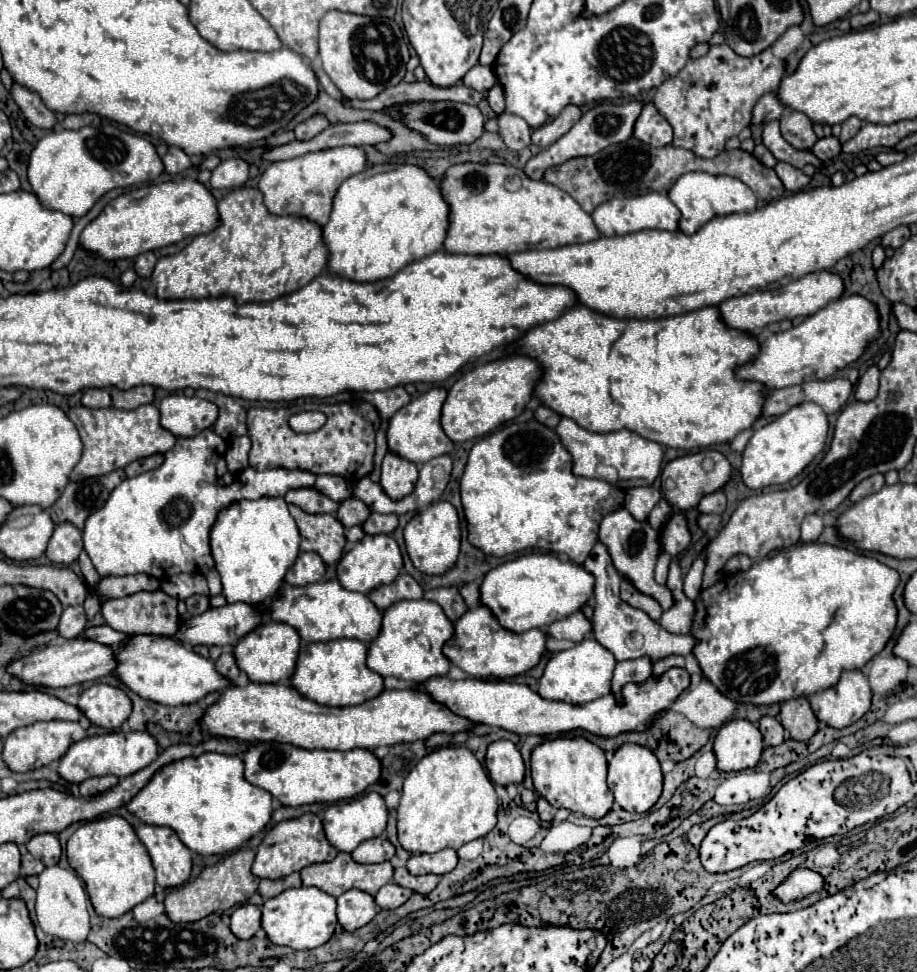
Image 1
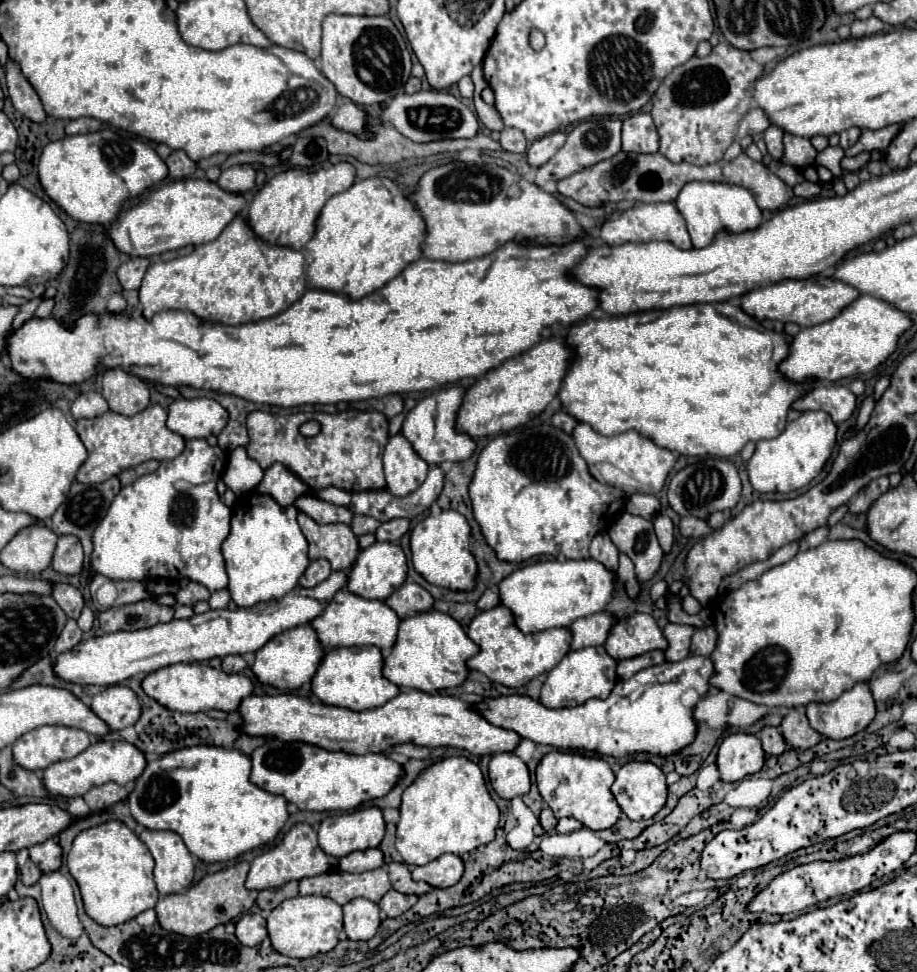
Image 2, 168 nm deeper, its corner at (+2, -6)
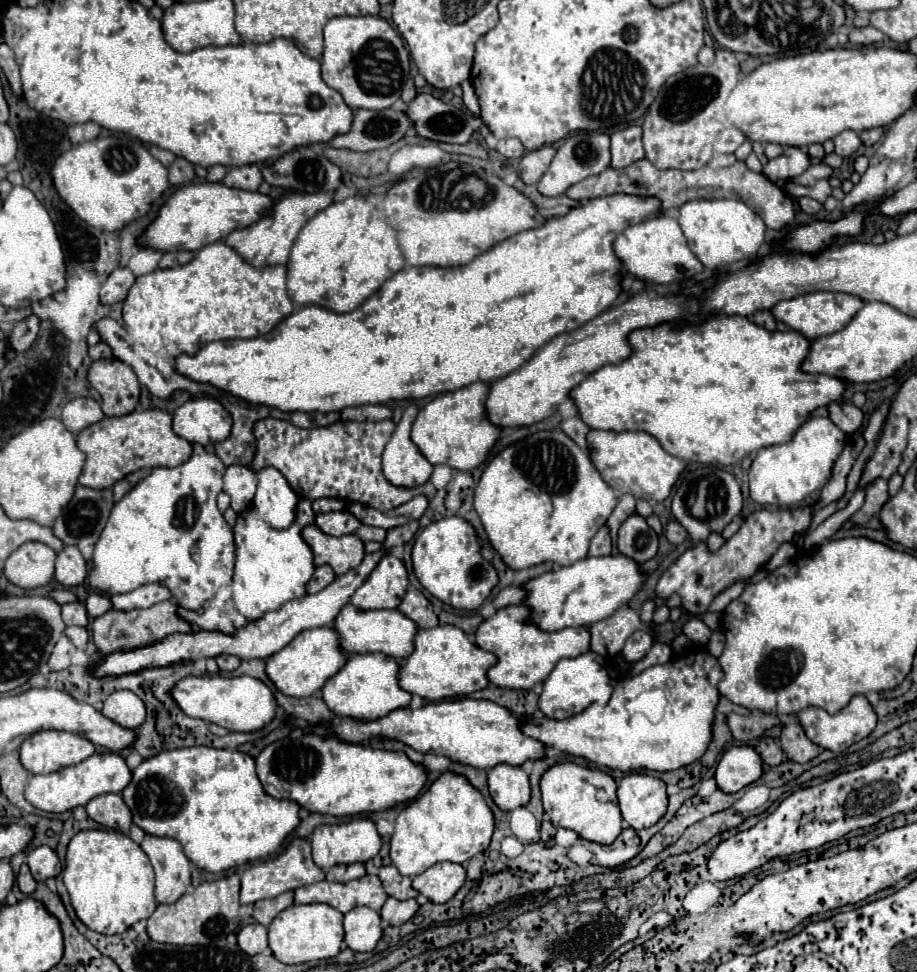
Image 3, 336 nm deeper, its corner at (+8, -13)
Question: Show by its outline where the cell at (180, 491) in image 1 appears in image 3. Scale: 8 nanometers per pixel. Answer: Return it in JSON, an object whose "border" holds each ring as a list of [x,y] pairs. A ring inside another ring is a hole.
{"border":[[[194,444],[192,456],[176,468],[154,468],[148,478],[138,482],[120,502],[114,504],[110,518],[94,546],[92,570],[88,574],[90,586],[106,596],[126,594],[138,586],[160,582],[172,592],[176,604],[200,610],[204,602],[212,600],[220,586],[232,582],[234,568],[234,540],[232,530],[226,524],[222,512],[216,508],[216,496],[222,490],[222,476],[226,466],[216,454],[204,450],[204,446]]]}

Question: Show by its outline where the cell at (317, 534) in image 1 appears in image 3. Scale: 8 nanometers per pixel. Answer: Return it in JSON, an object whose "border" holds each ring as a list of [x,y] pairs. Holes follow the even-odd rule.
{"border":[[[310,524],[302,530],[302,538],[314,552],[314,566],[330,564],[336,576],[356,568],[364,558],[364,544],[356,534],[334,538]]]}

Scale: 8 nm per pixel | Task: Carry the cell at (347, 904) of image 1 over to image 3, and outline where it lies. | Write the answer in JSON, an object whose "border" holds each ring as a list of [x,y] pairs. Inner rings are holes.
{"border":[[[356,906],[344,914],[344,940],[354,952],[370,952],[382,936],[380,914],[366,906]]]}

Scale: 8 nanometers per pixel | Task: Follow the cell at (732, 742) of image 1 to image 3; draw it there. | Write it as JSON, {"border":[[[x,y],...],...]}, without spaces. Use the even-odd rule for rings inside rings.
{"border":[[[752,746],[728,748],[716,766],[716,784],[722,792],[738,792],[762,776],[762,758]]]}

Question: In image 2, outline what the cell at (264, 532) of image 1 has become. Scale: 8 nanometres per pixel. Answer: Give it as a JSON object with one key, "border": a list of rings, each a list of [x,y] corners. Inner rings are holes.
{"border":[[[254,493],[234,509],[232,529],[222,545],[222,553],[230,577],[228,591],[238,607],[280,599],[298,585],[298,579],[310,565],[308,541],[296,521],[298,513],[296,505],[282,509],[270,495],[262,493]]]}

